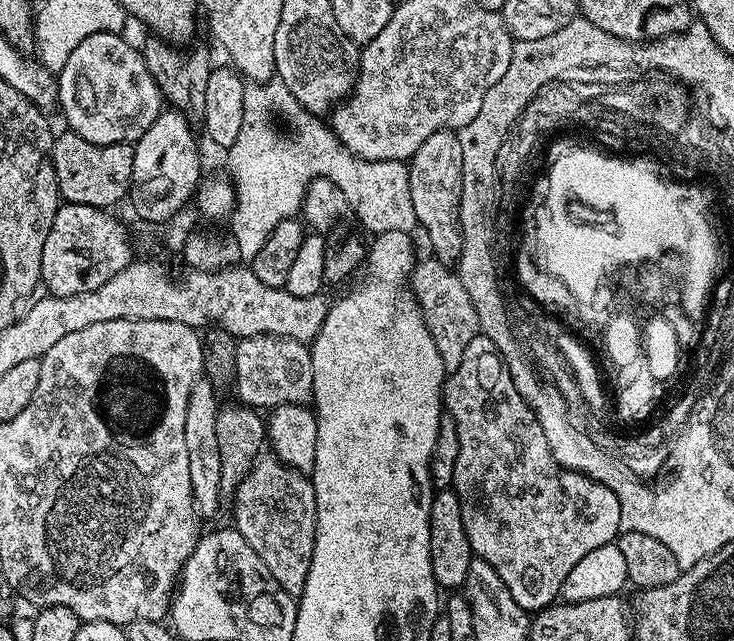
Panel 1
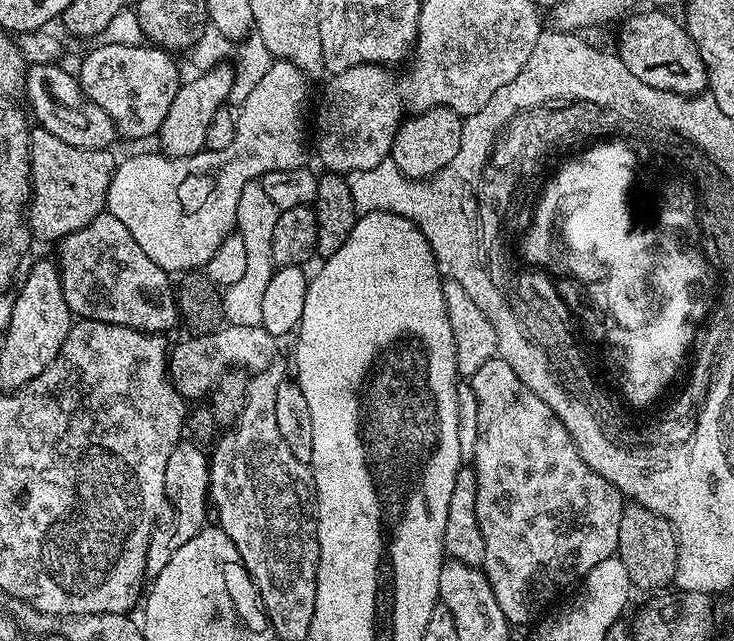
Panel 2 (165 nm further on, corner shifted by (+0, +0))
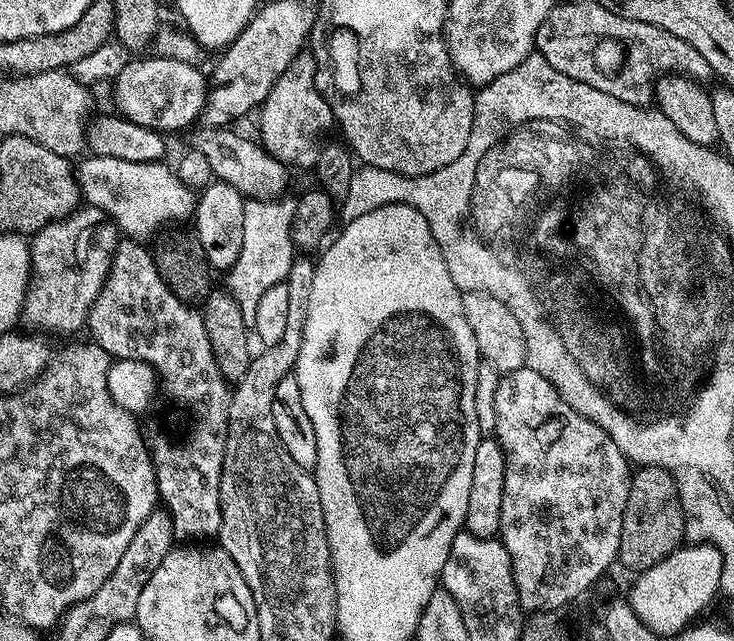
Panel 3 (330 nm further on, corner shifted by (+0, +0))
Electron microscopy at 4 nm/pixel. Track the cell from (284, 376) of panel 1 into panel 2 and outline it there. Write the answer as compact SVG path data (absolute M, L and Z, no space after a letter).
M222 326L217 332L199 338L187 338L177 348L171 349L168 357L168 375L180 395L189 401L199 396L207 397L222 374L234 368L243 368L255 374L278 360L277 337L260 326Z

